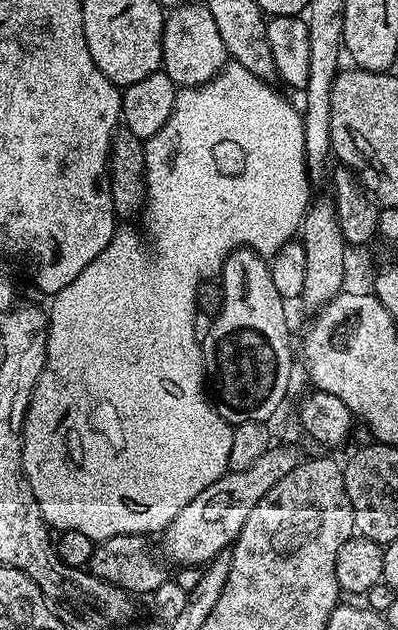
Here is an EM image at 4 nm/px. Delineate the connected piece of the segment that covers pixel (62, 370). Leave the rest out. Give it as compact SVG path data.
M236 63L226 64L225 68L222 69L221 72L216 73L206 85L197 85L194 89L182 88L180 92L178 92L177 98L175 99L175 107L171 111L167 123L163 123L163 127L160 131L155 135L151 135L145 141L145 207L143 210L143 218L145 217L145 233L151 240L153 240L153 253L148 253L148 251L145 250L145 245L141 242L139 234L132 233L131 230L122 228L120 231L113 234L111 243L107 243L107 247L103 247L103 251L99 251L99 255L95 255L95 259L91 259L91 263L87 263L87 267L83 267L83 271L79 271L79 275L75 275L75 279L71 279L71 283L67 283L67 287L63 287L63 291L59 291L52 298L51 304L57 309L57 405L53 405L53 409L49 409L49 421L65 421L65 437L73 437L73 445L81 445L81 447L73 447L73 453L57 453L57 469L81 469L81 485L89 485L89 493L97 493L97 513L89 513L89 501L57 503L57 508L48 508L44 511L45 518L48 520L47 525L50 530L83 531L83 535L87 535L94 541L94 543L106 541L115 535L127 535L128 533L157 535L169 526L171 519L175 519L175 515L179 515L179 511L183 511L183 507L187 507L187 503L191 503L191 499L195 499L195 495L199 495L199 491L207 491L207 487L211 483L215 483L215 479L219 479L225 473L230 472L229 456L231 455L231 435L233 434L233 426L217 414L212 400L207 396L205 354L203 352L202 342L199 340L199 329L197 333L197 321L199 322L199 314L197 311L197 289L201 286L202 281L216 278L218 274L220 274L222 267L225 265L225 260L233 254L235 249L253 249L263 258L273 258L279 251L279 247L283 247L286 241L292 241L298 236L301 221L304 219L305 213L311 204L311 196L309 197L311 182L309 180L309 172L305 166L305 140L303 139L303 123L301 122L303 113L298 106L296 109L283 94L276 93L273 88L274 86L270 84L270 82L259 79L255 75L251 75L251 71L247 71L247 67L243 67Z

